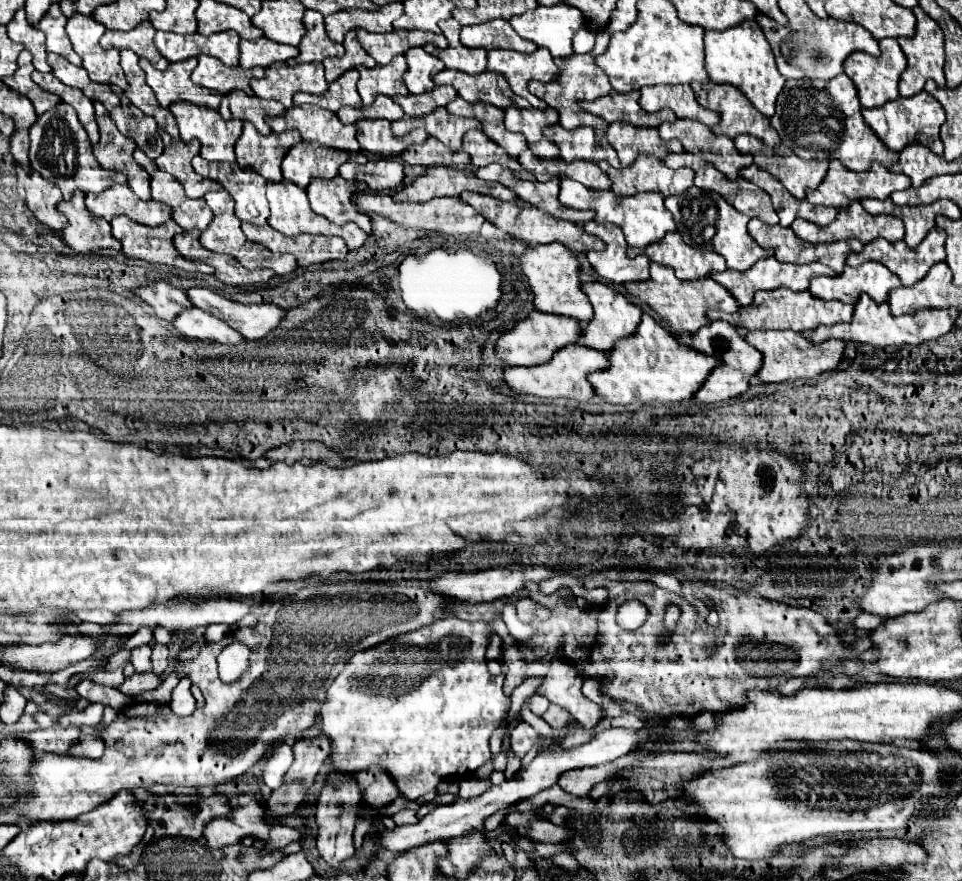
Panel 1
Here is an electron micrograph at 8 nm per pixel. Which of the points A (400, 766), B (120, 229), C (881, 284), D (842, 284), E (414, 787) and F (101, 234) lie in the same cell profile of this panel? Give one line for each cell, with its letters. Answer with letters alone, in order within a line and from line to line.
A E
B
C D
F

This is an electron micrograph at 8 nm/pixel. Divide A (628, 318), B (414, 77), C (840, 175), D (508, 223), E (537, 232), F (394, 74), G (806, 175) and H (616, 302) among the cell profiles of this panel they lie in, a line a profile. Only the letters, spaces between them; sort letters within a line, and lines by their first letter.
A H
B
C
D E
F
G

